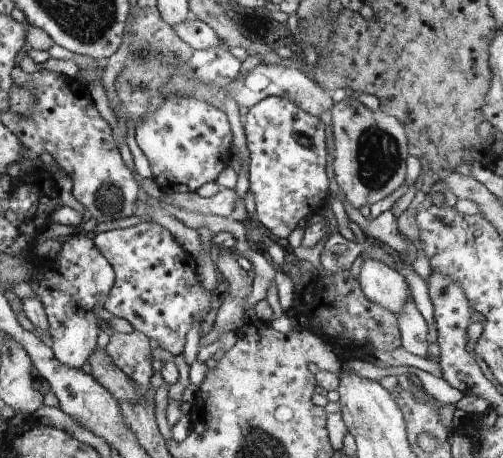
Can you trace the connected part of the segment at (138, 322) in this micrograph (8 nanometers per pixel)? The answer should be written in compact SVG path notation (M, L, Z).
M144 221L125 228L101 232L93 240L100 253L107 257L115 270L115 284L112 286L105 308L118 318L129 321L135 330L157 339L160 347L170 351L170 353L174 355L183 353L184 339L186 339L192 321L196 317L200 317L202 323L204 315L208 311L210 291L206 291L200 285L194 267L188 261L182 261L182 247L180 247L180 253L172 253L172 247L176 247L177 238L163 225Z

